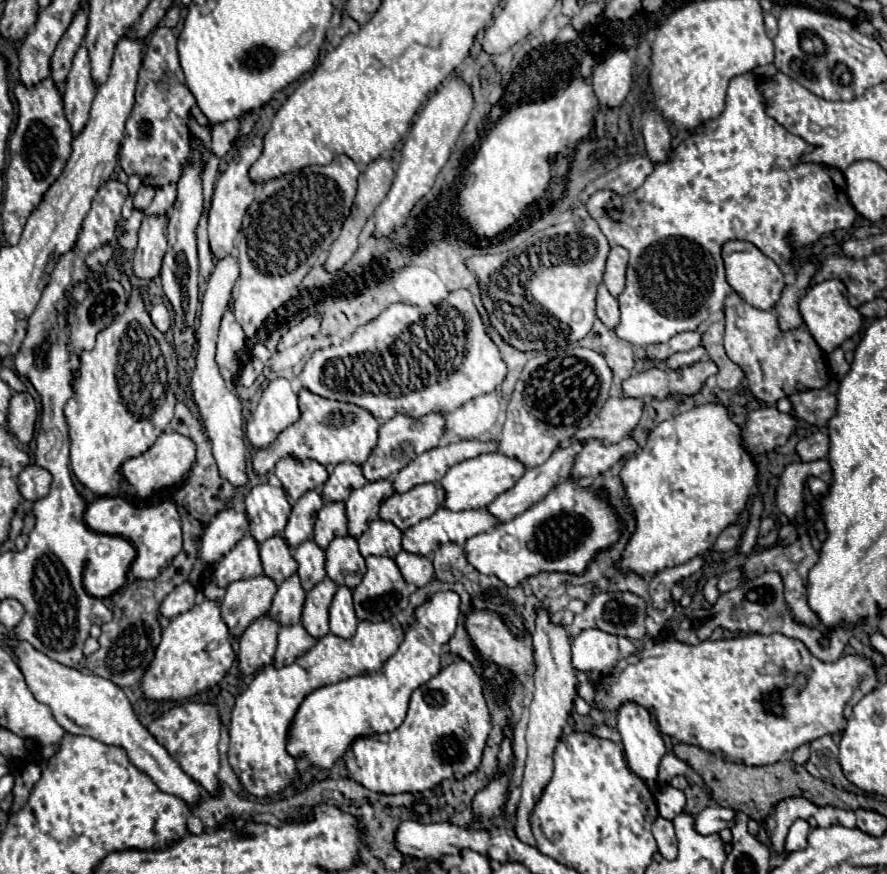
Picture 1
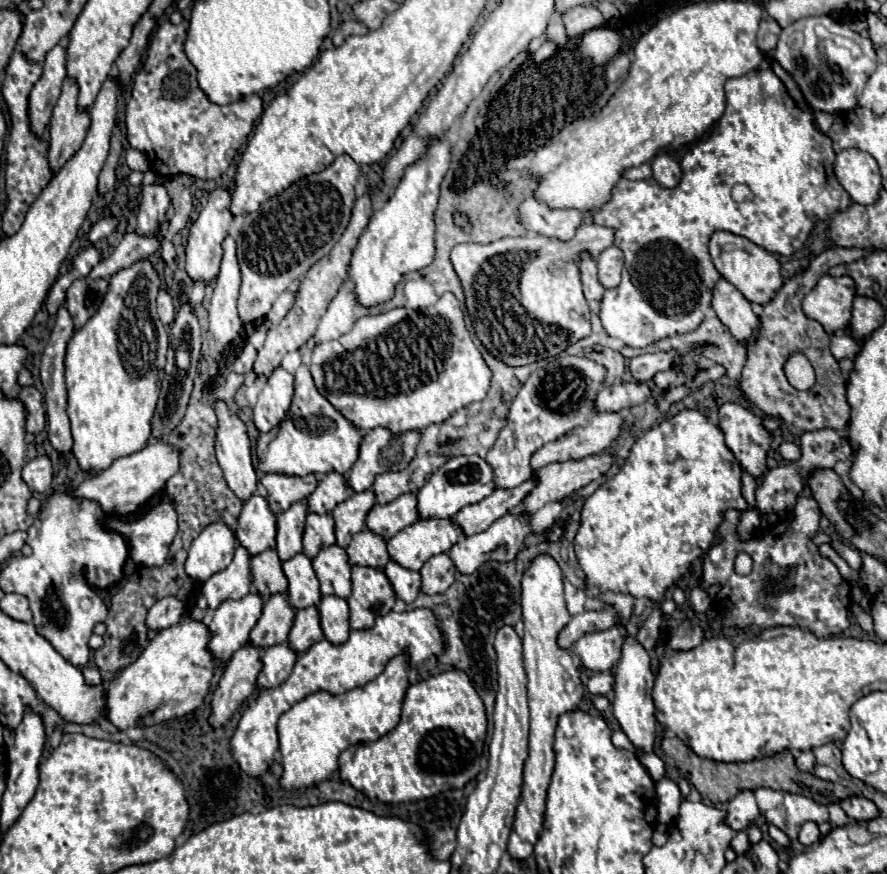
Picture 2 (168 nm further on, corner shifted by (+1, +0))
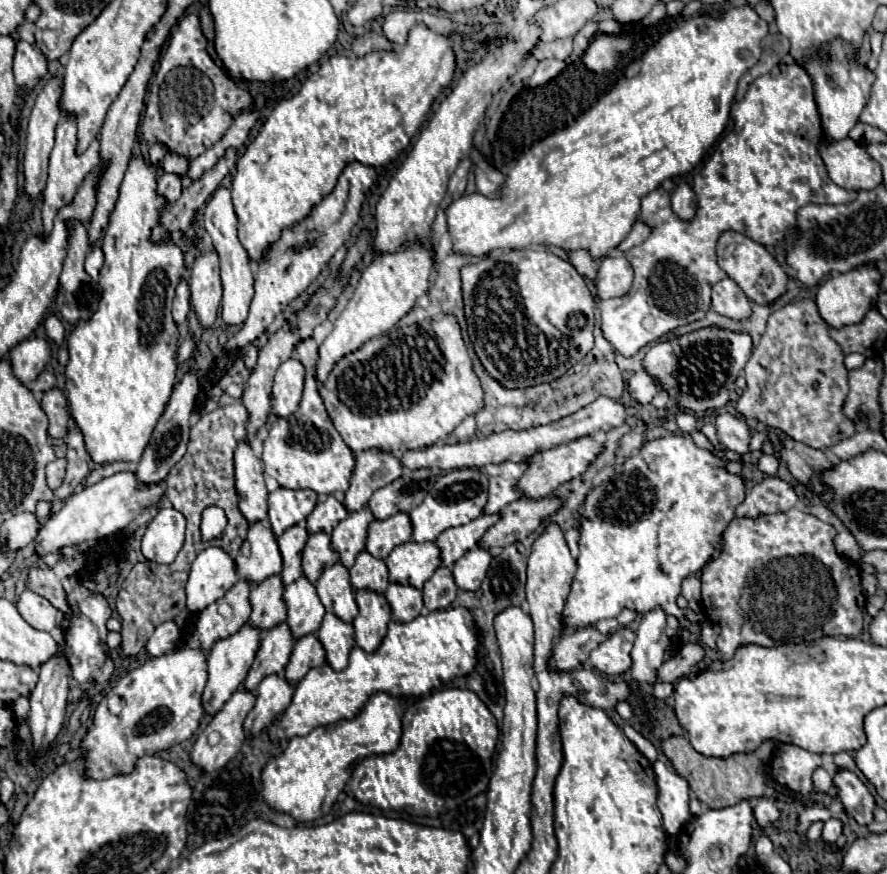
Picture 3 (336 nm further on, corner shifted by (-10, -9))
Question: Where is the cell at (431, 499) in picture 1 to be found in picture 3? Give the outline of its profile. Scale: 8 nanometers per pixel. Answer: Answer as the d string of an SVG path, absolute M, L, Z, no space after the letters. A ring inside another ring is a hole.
M397 513L387 519L375 519L369 525L365 549L379 559L385 559L397 545L411 539L411 519L409 513Z

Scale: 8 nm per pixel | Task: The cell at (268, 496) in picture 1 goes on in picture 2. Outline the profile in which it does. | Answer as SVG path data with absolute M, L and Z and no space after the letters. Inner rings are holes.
M254 494L244 502L234 536L250 556L276 546L276 516L268 508L266 498Z

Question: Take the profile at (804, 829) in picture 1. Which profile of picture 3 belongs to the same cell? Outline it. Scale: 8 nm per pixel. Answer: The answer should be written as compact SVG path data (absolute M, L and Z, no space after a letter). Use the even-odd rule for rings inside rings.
M829 819L829 821L823 825L821 839L827 841L827 843L835 843L835 839L841 835L841 831L843 831L843 823L837 821L837 819Z

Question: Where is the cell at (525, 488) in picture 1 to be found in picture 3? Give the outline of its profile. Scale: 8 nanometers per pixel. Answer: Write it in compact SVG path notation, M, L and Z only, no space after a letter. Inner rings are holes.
M483 513L483 517L477 517L475 521L467 523L467 525L459 525L459 527L451 527L447 531L443 531L435 543L439 545L441 549L441 561L443 565L451 565L453 563L453 557L459 557L455 551L459 551L459 547L463 551L469 551L469 549L475 549L481 541L481 537L485 535L485 531L495 525L499 521L499 513L493 513L493 515L487 515Z

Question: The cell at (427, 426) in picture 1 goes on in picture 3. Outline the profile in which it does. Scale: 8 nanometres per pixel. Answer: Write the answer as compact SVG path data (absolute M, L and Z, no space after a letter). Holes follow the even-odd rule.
M365 449L361 453L357 453L357 465L353 469L353 477L351 477L351 487L345 493L345 507L359 511L367 505L367 501L371 499L371 495L381 489L383 485L399 479L403 475L403 465L399 465L399 457L395 457L393 453L387 451L379 451L379 449Z

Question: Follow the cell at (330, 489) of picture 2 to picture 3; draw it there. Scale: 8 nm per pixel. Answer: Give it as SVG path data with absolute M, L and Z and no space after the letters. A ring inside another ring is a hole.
M329 495L325 501L321 501L313 509L313 513L305 521L305 527L309 533L319 533L319 531L331 533L335 529L335 525L345 517L347 517L345 505L339 499L335 499L333 495Z

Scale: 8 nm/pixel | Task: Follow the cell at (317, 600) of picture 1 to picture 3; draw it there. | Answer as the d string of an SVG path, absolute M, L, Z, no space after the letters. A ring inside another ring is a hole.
M315 635L301 637L299 641L295 641L289 665L285 669L285 679L297 685L307 675L309 669L319 667L323 663L325 663L325 649L321 641Z

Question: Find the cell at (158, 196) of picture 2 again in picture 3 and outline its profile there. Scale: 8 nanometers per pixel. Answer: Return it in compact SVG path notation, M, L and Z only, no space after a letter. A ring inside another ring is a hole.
M163 173L157 181L157 193L165 199L165 207L171 207L181 197L181 177Z

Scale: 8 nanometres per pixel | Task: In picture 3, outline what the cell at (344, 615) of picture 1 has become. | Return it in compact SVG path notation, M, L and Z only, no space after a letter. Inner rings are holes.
M325 613L317 637L327 651L327 663L335 671L343 671L347 667L349 653L355 645L353 625L343 621L341 617L335 617L335 613Z

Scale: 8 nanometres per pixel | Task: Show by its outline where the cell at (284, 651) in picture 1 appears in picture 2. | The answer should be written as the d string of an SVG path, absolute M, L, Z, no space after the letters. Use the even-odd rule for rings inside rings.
M278 644L278 646L266 648L260 660L262 660L262 670L256 680L258 690L276 688L290 676L292 666L296 662L296 652L292 652L288 644Z

